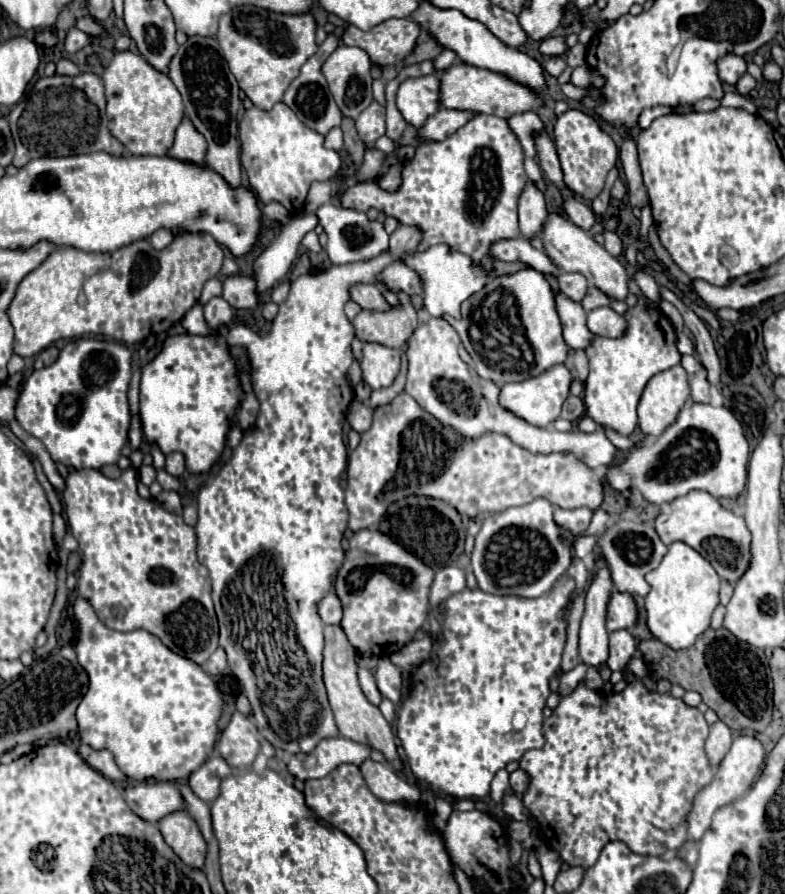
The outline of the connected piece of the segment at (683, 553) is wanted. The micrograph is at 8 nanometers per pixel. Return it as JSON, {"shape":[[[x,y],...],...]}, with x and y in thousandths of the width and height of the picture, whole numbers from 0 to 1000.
{"shape":[[[857,606],[845,629],[829,638],[822,649],[829,662],[822,667],[824,702],[832,714],[842,716],[857,727],[873,727],[885,723],[888,714],[903,705],[906,687],[916,678],[916,644],[908,633],[873,606]]]}

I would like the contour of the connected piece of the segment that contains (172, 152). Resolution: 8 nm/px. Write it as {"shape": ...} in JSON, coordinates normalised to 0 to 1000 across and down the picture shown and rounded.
{"shape":[[[236,130],[223,148],[223,157],[220,163],[215,166],[213,174],[231,179],[231,181],[241,181],[241,183],[251,183],[259,186],[261,183],[261,172],[264,172],[264,157],[261,152],[246,141],[243,132]]]}

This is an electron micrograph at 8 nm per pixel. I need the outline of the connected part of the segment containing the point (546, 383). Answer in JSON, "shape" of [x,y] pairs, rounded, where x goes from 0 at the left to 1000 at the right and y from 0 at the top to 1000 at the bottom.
{"shape":[[[710,407],[710,409],[697,412],[692,418],[674,423],[674,425],[656,427],[656,430],[643,430],[638,434],[636,447],[638,447],[638,454],[648,456],[651,461],[656,461],[659,465],[664,465],[674,474],[694,479],[694,477],[704,474],[712,468],[715,454],[717,454],[717,450],[725,443],[727,427],[730,427],[730,416],[720,407]]]}

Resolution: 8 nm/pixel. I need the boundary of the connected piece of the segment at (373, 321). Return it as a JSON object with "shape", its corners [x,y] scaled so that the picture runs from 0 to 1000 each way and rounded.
{"shape":[[[518,336],[518,340],[506,340],[498,347],[478,349],[460,347],[450,358],[455,378],[462,383],[483,383],[496,389],[513,389],[529,367],[534,365],[531,347]]]}

